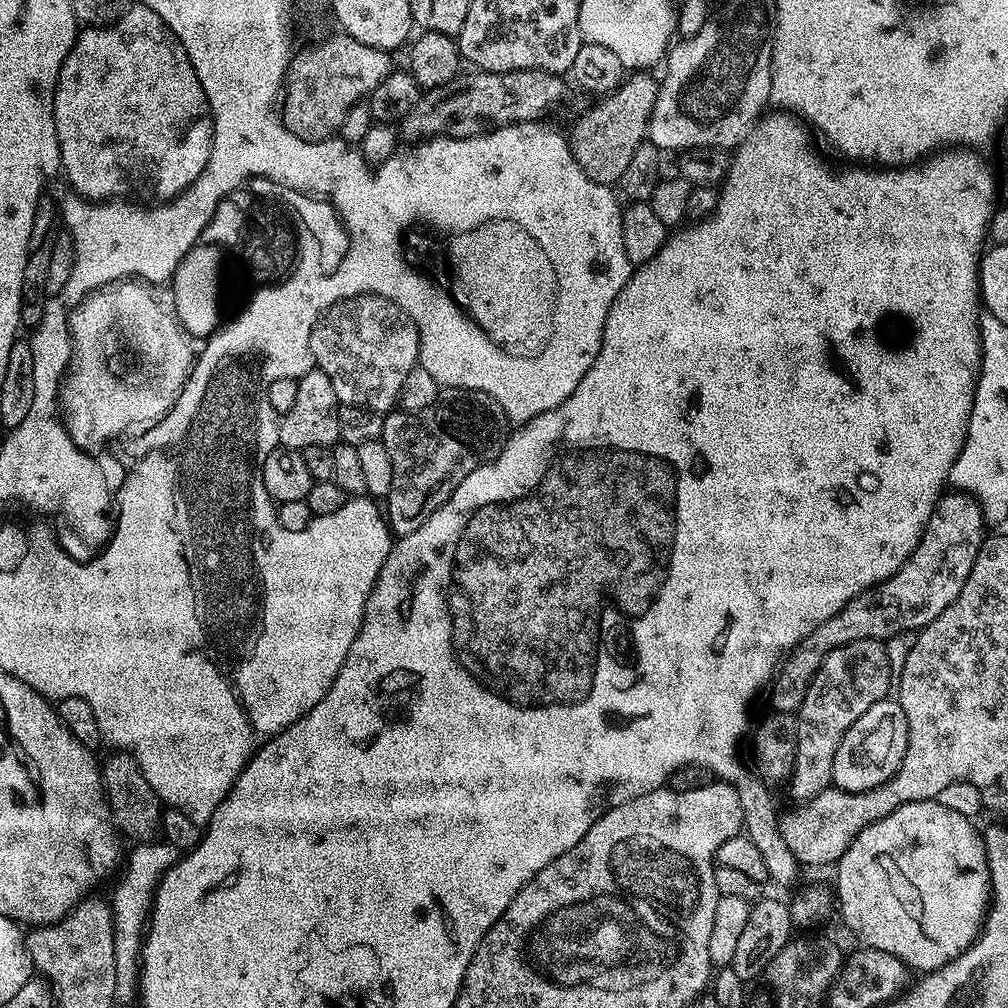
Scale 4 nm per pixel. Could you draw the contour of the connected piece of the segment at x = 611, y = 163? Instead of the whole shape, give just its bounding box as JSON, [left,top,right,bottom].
[570,70,660,186]

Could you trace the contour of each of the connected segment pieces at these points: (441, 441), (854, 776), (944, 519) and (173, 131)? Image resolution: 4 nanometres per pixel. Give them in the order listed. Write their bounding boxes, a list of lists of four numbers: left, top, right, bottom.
[[382,388,510,537],[832,699,908,792],[770,490,986,712],[54,2,212,202]]

